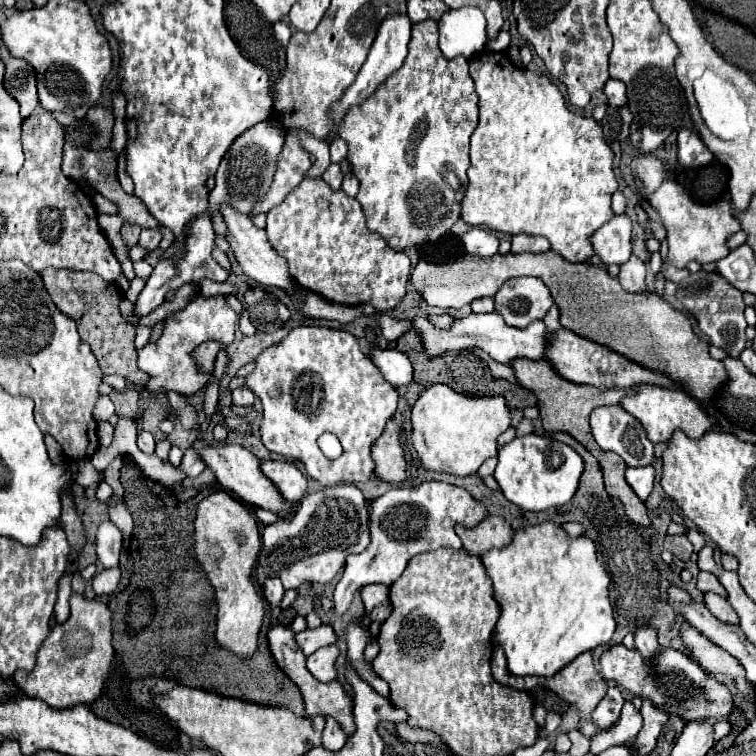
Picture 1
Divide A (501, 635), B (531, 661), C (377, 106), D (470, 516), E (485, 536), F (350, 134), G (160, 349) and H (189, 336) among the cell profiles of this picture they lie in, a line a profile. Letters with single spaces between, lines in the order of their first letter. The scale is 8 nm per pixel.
A B
C F
D
E
G H

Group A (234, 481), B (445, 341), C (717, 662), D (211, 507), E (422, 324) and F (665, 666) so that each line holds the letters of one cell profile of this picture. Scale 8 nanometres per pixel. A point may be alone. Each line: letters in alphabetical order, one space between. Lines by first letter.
A
B E
C
D
F

